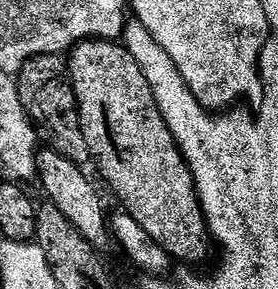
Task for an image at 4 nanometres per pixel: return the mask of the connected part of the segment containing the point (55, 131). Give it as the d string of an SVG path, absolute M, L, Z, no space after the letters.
M43 53L26 61L21 71L16 74L20 103L34 124L41 144L47 149L72 159L72 163L85 166L91 160L90 148L84 139L84 131L78 118L78 101L74 97L74 86L70 84L70 70L61 56Z

